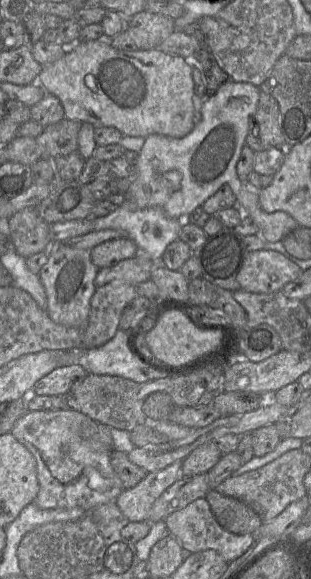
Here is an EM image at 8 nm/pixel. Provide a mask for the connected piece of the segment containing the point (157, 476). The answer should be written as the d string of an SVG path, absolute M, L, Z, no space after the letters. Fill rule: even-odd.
M179 460L162 470L148 473L136 486L122 491L115 503L130 522L148 522L148 513L154 502L181 476L182 462Z

